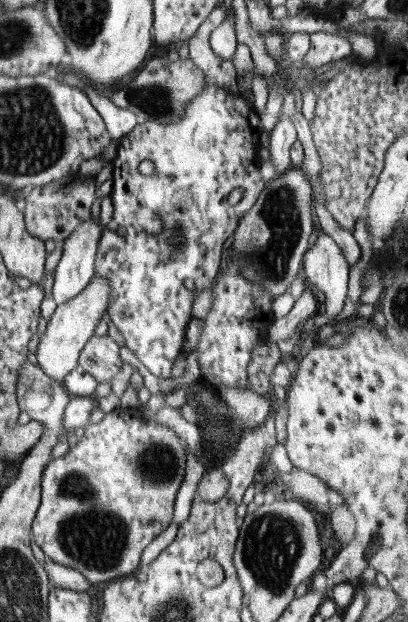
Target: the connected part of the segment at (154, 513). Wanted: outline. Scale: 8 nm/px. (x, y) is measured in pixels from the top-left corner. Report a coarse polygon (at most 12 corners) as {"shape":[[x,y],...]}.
{"shape":[[118,406],[42,472],[32,535],[93,584],[172,522],[186,448]]}

